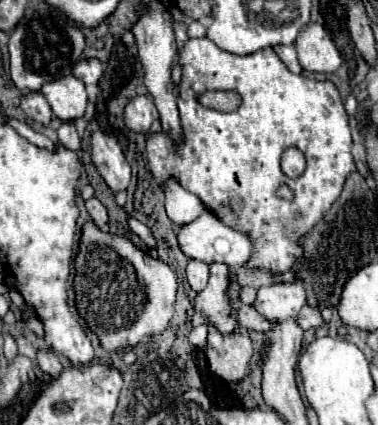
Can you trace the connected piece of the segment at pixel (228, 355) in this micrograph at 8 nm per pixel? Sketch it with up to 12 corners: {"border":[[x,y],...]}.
{"border":[[214,327],[204,350],[210,371],[242,381],[254,353],[240,331]]}

